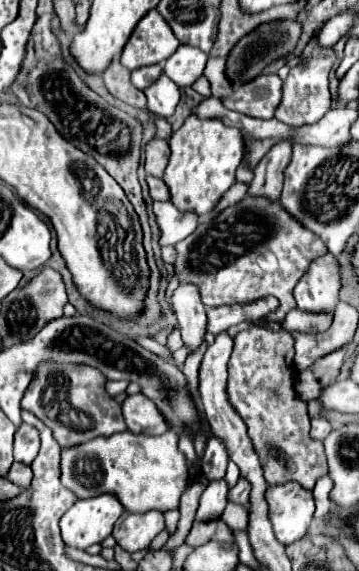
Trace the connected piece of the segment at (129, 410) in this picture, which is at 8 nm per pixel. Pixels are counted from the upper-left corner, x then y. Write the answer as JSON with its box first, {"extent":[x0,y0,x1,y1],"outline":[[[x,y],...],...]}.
{"extent":[121,395,167,435],"outline":[[[127,395],[121,403],[123,417],[127,423],[127,429],[137,435],[163,435],[167,431],[165,419],[161,419],[161,413],[157,411],[155,403],[145,399],[145,395]]]}

